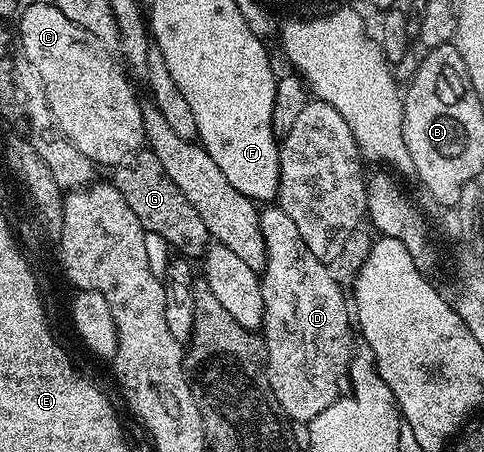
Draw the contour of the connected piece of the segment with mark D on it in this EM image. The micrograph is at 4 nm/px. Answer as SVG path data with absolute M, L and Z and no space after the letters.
M267 204L259 212L258 218L266 248L266 265L260 274L264 295L264 319L260 336L266 343L268 383L272 387L272 395L276 395L276 403L280 403L282 413L287 419L291 422L309 423L316 419L316 415L320 415L320 411L336 403L347 388L350 360L354 358L356 344L352 309L348 304L347 294L346 297L342 294L337 279L330 274L331 266L312 255L300 237L299 228L292 223L291 216L286 215L279 204Z

